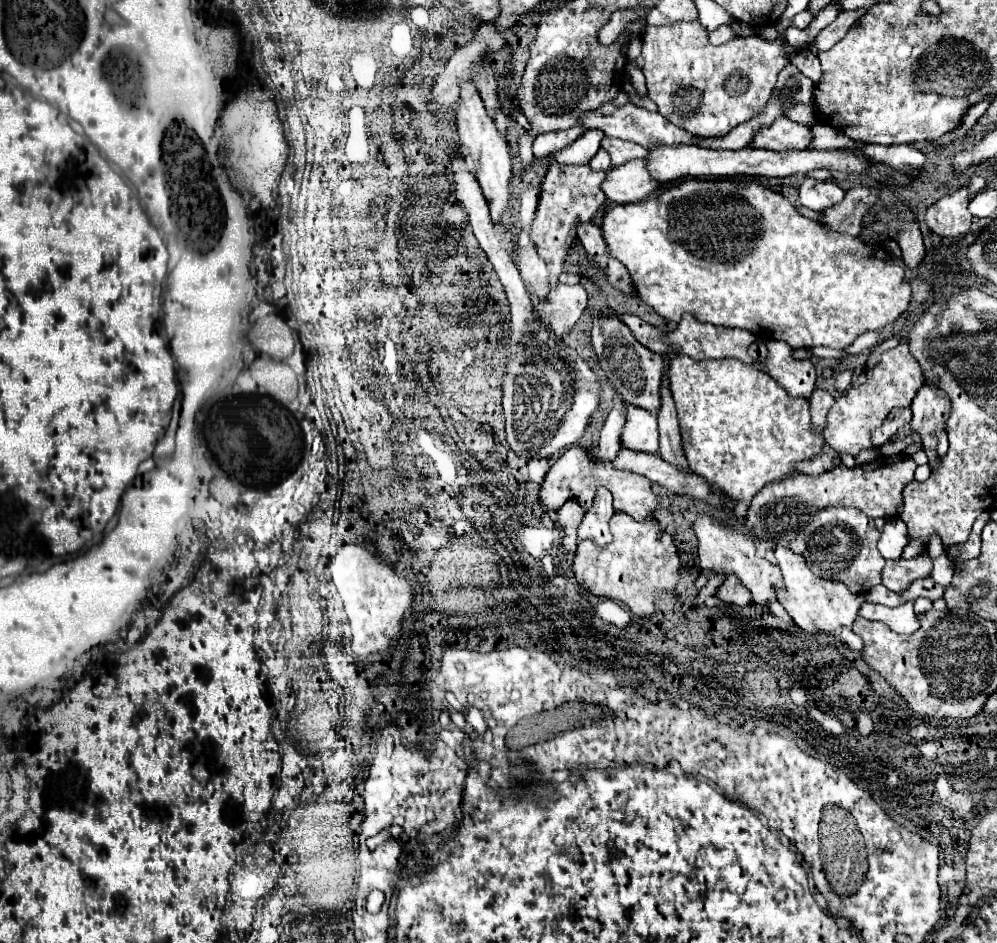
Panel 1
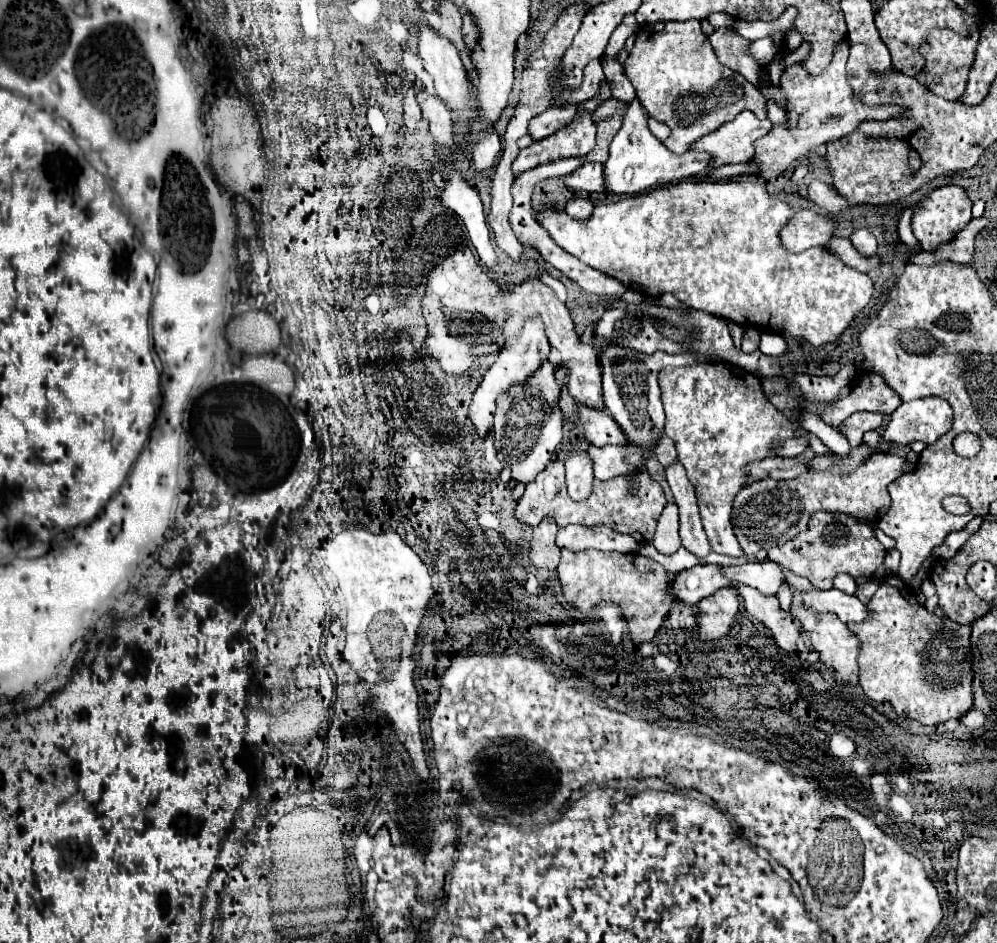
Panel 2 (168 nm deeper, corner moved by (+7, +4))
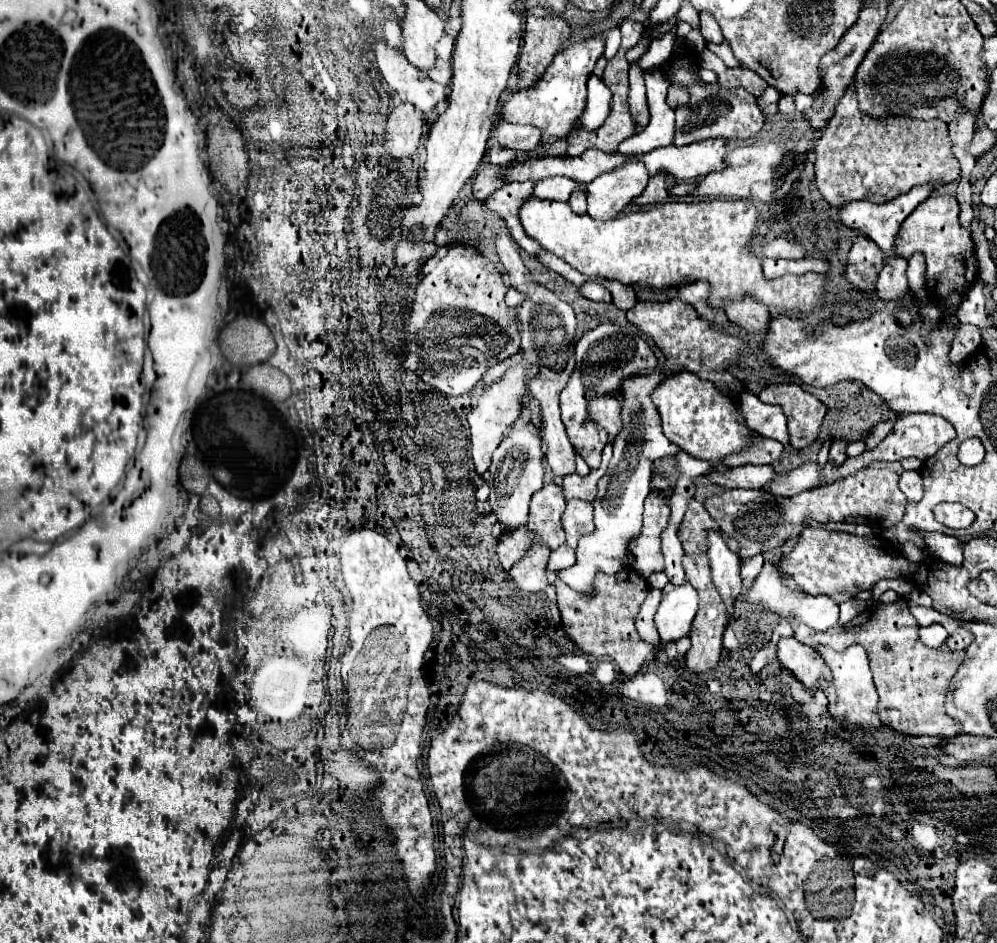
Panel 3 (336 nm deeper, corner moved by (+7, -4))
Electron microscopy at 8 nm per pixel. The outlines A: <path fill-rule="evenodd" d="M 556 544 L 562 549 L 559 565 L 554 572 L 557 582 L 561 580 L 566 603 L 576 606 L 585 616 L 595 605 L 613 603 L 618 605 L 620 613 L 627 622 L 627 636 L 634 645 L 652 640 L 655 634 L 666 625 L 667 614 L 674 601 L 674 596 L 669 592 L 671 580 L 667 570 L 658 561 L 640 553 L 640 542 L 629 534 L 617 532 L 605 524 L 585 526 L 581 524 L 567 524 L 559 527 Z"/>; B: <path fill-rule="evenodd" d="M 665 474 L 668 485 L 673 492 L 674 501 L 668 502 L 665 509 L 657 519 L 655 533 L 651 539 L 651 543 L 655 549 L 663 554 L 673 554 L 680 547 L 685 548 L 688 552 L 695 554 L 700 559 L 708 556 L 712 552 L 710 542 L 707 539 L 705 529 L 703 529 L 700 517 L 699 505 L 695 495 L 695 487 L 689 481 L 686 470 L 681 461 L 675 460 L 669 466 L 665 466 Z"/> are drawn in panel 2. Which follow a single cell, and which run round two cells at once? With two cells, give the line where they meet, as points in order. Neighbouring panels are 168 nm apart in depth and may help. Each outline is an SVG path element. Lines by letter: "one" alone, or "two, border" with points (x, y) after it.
A: two, border (562, 549), (594, 548), (622, 552), (638, 551)
B: two, border (674, 501), (673, 503), (677, 507), (678, 512), (680, 546)

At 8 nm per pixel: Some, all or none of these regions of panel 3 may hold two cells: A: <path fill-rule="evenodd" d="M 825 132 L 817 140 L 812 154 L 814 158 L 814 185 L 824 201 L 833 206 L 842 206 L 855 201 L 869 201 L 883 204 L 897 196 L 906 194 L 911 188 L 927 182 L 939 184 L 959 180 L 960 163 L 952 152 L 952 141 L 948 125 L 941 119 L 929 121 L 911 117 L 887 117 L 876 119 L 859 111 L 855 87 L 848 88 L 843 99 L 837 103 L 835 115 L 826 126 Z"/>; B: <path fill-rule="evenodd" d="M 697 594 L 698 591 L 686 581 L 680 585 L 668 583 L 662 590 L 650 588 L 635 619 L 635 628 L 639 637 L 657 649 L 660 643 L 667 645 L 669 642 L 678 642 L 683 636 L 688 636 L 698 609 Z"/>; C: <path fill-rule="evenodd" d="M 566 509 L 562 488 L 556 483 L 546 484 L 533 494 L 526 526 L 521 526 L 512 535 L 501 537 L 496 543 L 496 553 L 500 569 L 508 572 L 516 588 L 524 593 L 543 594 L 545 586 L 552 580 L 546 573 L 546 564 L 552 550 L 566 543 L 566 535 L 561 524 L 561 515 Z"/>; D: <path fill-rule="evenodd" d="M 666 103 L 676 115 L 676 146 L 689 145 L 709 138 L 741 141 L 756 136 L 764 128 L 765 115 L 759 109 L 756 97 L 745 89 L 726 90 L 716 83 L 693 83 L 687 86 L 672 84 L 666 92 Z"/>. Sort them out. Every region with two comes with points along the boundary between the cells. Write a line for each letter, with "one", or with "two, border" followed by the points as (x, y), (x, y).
A: one
B: two, border (660, 590), (661, 597), (653, 614), (654, 627), (660, 642)
C: two, border (550, 551), (542, 543), (534, 544), (508, 571)
D: two, border (685, 86), (689, 94), (689, 100), (683, 106), (676, 107), (673, 110)

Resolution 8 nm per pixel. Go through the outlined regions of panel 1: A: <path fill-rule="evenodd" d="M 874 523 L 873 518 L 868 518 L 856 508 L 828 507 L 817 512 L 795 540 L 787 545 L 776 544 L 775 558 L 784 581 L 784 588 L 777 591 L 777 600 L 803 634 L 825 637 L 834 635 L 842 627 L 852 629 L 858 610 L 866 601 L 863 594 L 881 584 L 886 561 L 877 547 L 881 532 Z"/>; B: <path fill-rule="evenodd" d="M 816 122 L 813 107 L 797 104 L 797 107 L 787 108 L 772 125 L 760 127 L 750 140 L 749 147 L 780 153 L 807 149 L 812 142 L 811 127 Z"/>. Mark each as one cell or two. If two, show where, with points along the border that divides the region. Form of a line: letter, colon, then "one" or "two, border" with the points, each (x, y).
A: two, border (786, 547), (799, 554), (815, 575), (836, 582), (841, 581), (852, 592), (862, 595)
B: two, border (782, 115), (798, 123), (807, 124), (810, 127)

